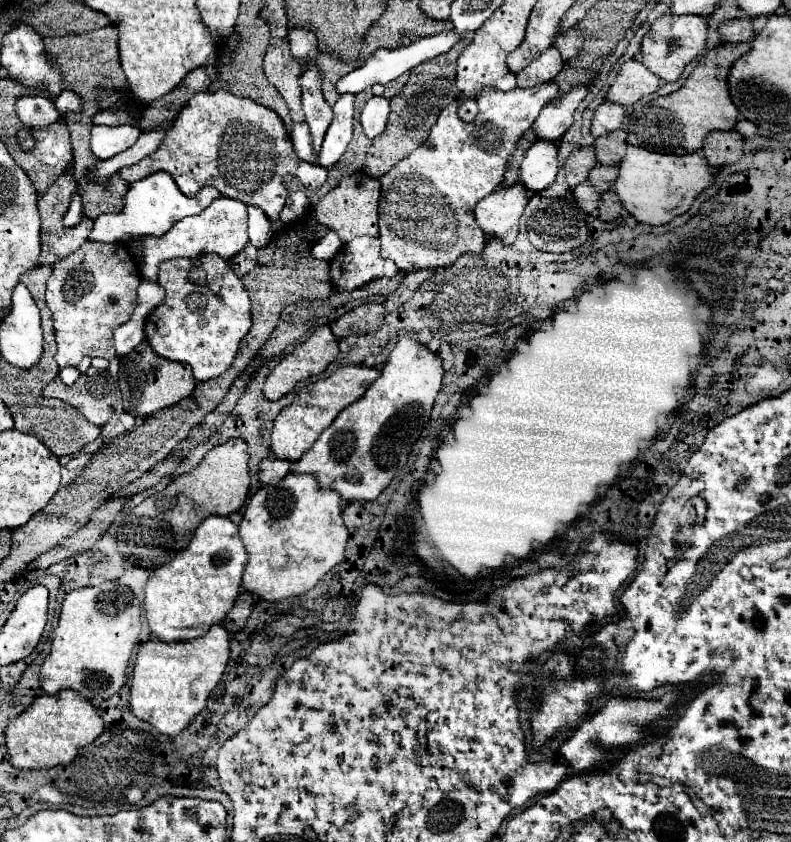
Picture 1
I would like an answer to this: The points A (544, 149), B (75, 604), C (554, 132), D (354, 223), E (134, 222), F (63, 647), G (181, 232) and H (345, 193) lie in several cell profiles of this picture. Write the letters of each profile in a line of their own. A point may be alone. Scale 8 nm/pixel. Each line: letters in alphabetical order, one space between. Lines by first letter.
A
B F
C
D H
E
G

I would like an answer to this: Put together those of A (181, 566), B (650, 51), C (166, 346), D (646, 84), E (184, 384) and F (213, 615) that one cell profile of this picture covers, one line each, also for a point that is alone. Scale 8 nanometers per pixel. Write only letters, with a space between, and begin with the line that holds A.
A F
B
C
D
E

